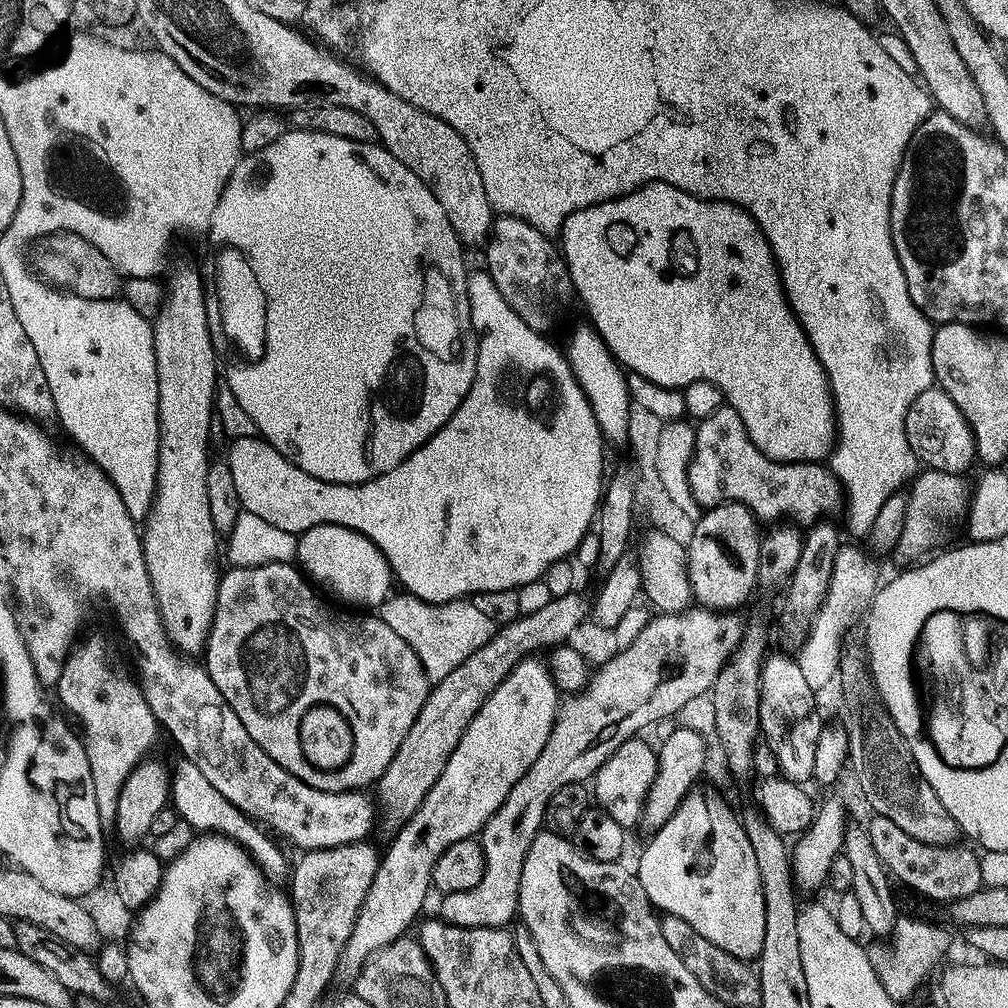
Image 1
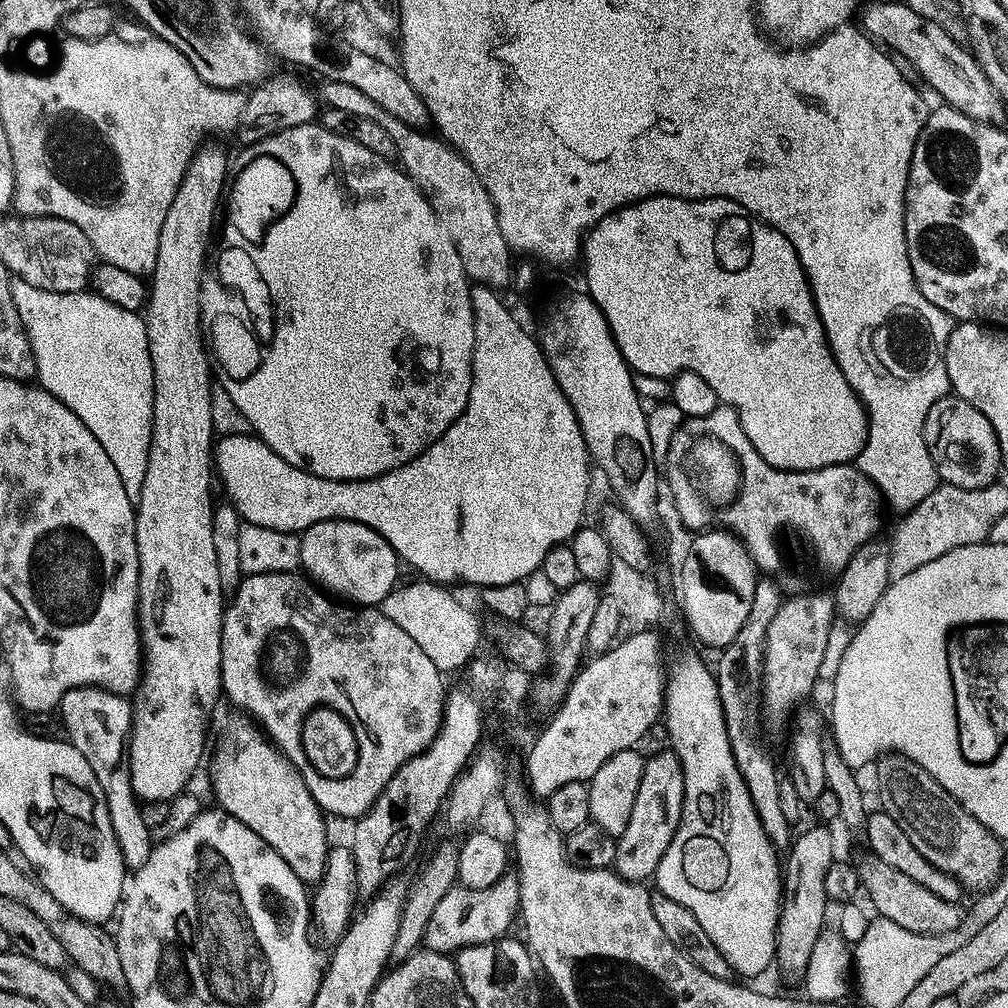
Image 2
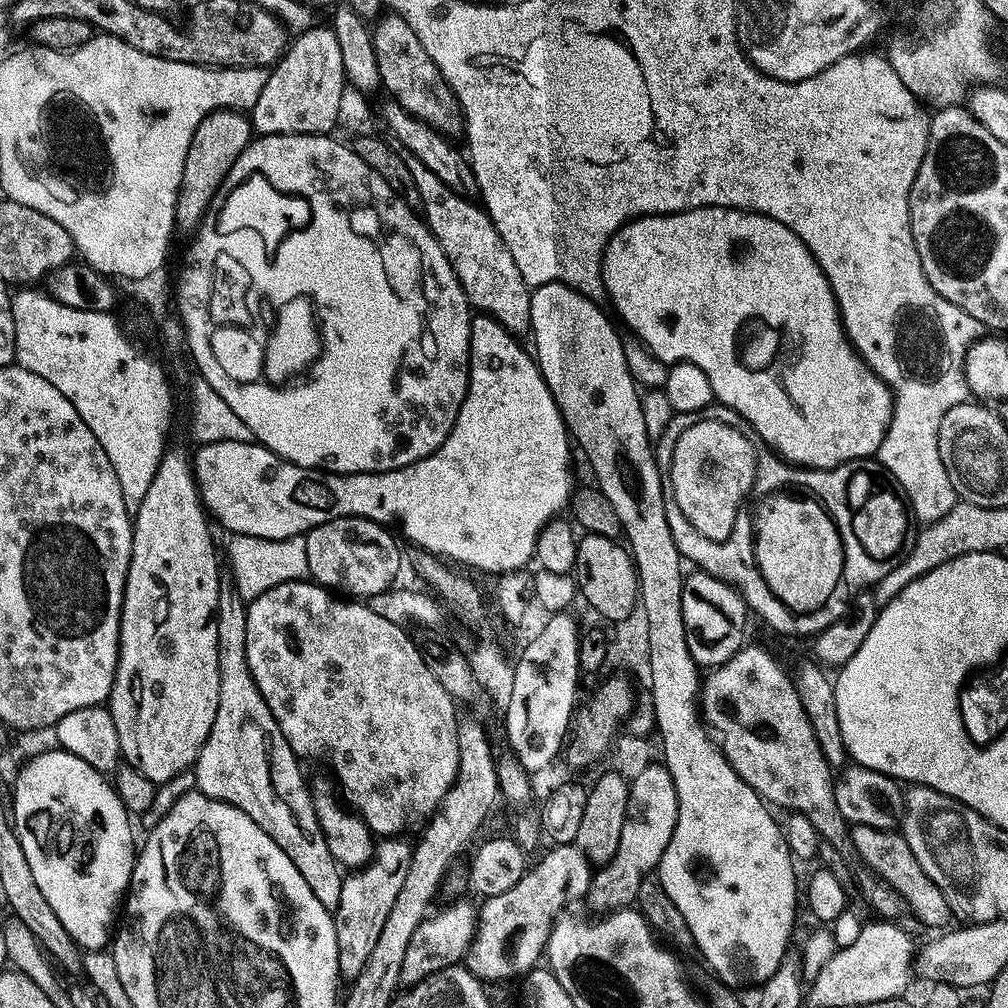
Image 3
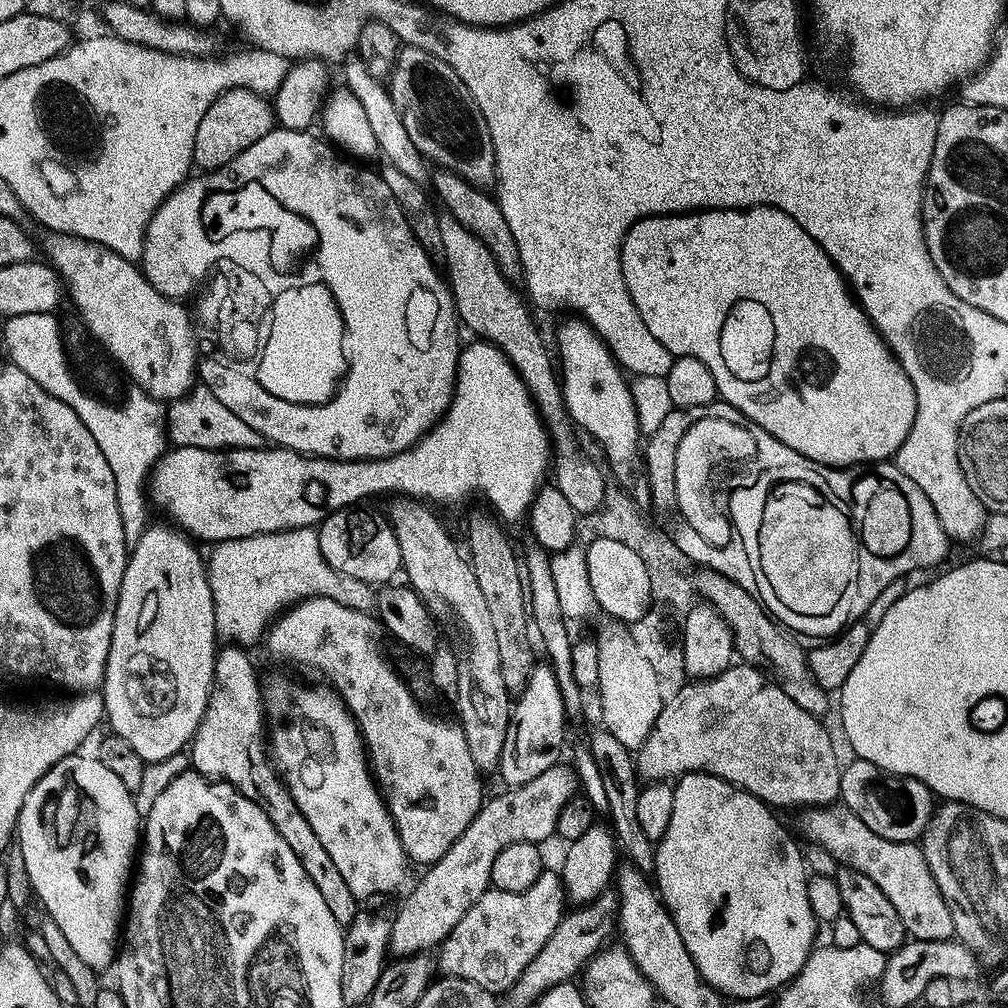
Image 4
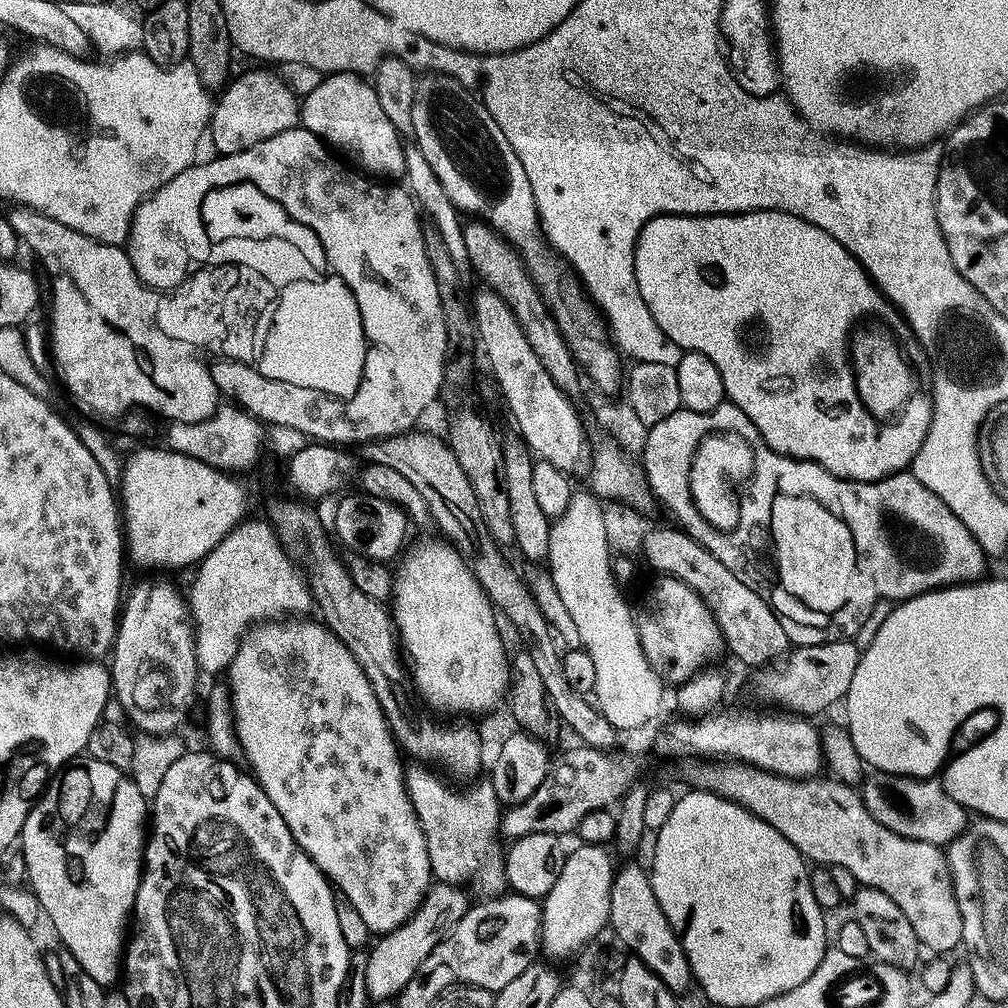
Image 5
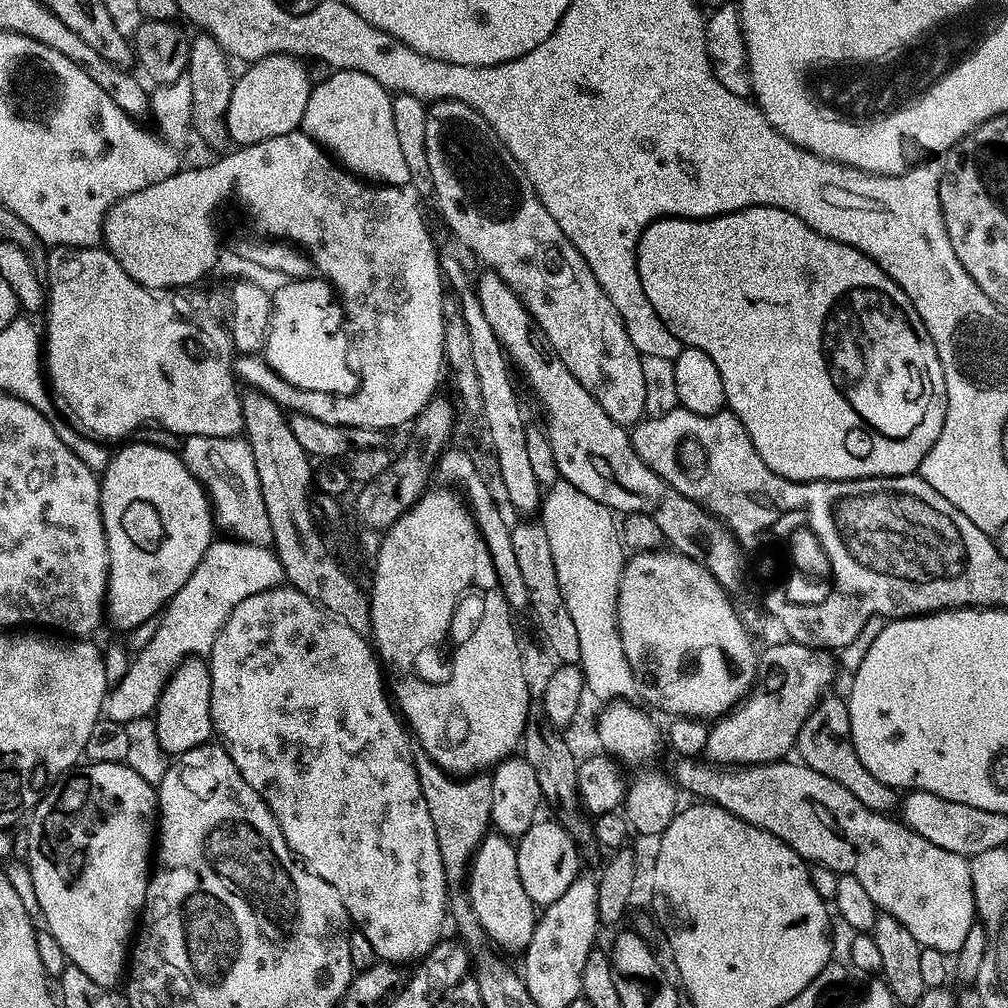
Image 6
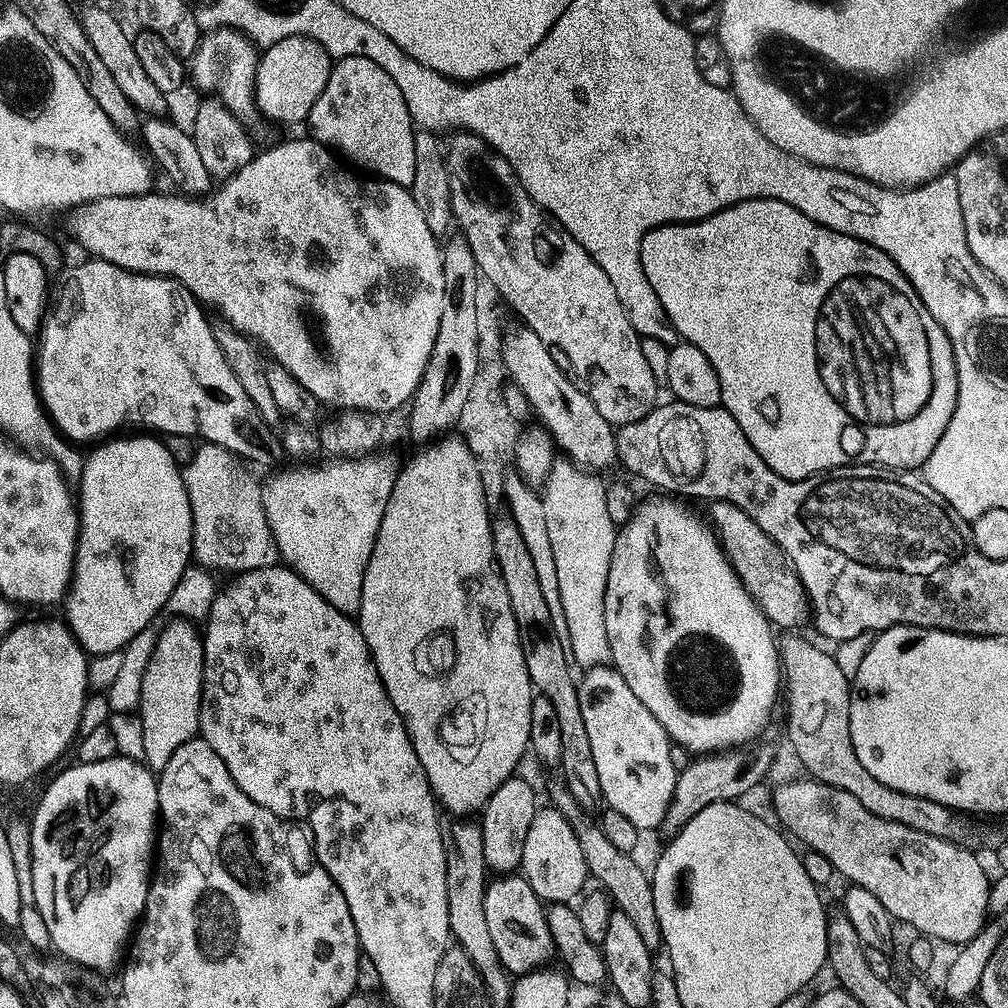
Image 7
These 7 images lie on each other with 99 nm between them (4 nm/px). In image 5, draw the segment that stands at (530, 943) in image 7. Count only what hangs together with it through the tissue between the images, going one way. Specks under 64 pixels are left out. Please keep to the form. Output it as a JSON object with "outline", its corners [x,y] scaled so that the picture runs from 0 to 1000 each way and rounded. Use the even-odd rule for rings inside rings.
{"outline":[[[409,760],[401,767],[401,779],[405,785],[405,795],[409,797],[411,808],[419,819],[419,827],[423,831],[423,847],[427,847],[429,868],[436,876],[464,879],[468,877],[467,884],[473,885],[476,891],[492,891],[504,881],[504,872],[500,869],[500,851],[496,829],[496,812],[498,799],[490,788],[487,773],[476,772],[465,777],[461,786],[455,786],[447,777],[440,778],[441,771],[434,768],[425,760]]]}

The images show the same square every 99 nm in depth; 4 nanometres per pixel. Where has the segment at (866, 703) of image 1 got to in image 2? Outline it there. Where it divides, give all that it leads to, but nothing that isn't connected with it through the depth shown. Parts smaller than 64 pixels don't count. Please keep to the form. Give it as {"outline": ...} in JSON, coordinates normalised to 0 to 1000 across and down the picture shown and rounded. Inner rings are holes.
{"outline":[[[878,748],[868,755],[872,805],[883,808],[903,831],[907,843],[938,868],[945,869],[953,882],[975,887],[987,877],[996,857],[997,838],[978,823],[940,785],[919,768],[915,760],[898,750]],[[996,840],[996,841],[995,841]],[[996,857],[996,858],[995,858]]]}

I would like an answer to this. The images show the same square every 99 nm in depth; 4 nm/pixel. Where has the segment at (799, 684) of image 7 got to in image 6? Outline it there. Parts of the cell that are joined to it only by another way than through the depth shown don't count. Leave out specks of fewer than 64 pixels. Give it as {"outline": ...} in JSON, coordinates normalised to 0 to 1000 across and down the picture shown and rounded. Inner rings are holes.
{"outline":[[[820,690],[807,698],[802,711],[795,717],[788,739],[789,745],[794,745],[793,753],[804,760],[804,764],[812,764],[812,768],[819,768],[819,772],[831,776],[831,780],[839,780],[839,784],[843,784],[843,788],[847,788],[847,792],[851,792],[851,796],[855,796],[855,800],[864,806],[884,807],[884,802],[888,803],[891,798],[890,783],[871,776],[871,772],[867,772],[867,768],[855,760],[843,728],[840,697],[834,691],[832,694],[829,690]]]}

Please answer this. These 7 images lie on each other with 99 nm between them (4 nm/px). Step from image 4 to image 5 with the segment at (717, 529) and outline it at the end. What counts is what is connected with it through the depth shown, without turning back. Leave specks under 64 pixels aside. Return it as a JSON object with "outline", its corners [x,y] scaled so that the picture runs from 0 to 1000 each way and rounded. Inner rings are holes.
{"outline":[[[706,430],[691,442],[686,458],[684,482],[687,498],[704,524],[723,528],[731,522],[734,501],[731,493],[728,494],[723,489],[720,472],[730,472],[735,468],[736,463],[739,465],[746,460],[746,445],[741,436],[721,430]]]}

